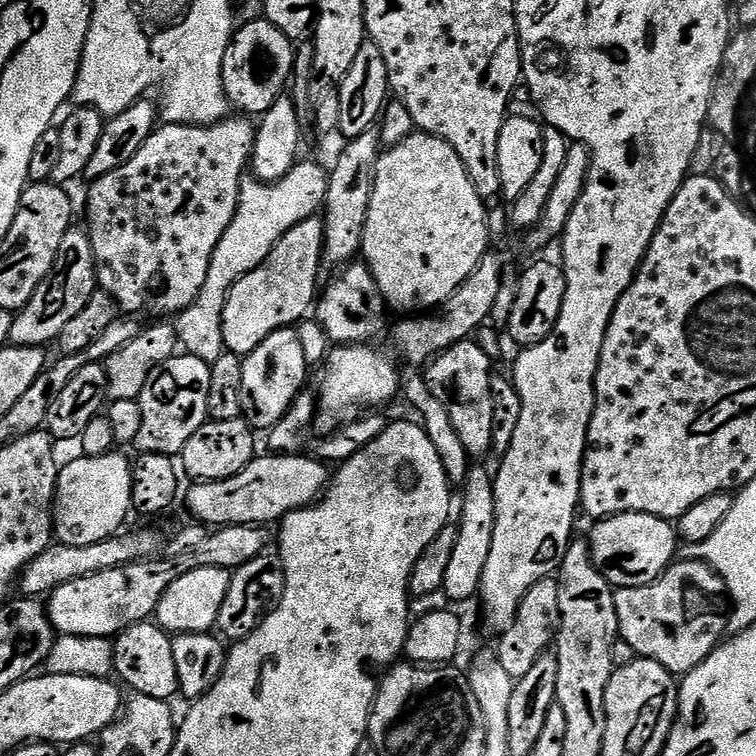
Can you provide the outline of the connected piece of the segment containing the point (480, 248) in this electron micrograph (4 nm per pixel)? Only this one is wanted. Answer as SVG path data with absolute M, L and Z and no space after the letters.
M417 130L398 146L387 149L381 155L380 160L376 163L376 177L370 194L370 210L366 214L362 260L367 264L378 290L384 296L384 303L389 309L401 308L404 314L420 314L425 310L439 308L445 300L451 298L454 290L458 290L458 286L462 286L462 282L466 282L466 278L470 278L470 274L478 266L478 262L489 251L488 243L490 243L490 237L486 201L478 198L478 190L474 190L474 182L470 182L470 178L466 174L466 166L462 166L462 158L458 158L458 154L454 154L454 146L450 146L442 138L431 136L429 132Z

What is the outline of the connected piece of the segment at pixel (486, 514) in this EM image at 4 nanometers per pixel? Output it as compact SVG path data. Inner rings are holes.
M469 467L468 478L462 485L464 505L459 505L458 542L454 542L454 554L446 566L446 578L442 591L448 595L449 601L468 600L477 595L482 582L482 574L486 570L486 562L490 559L490 546L494 542L494 522L496 521L496 499L494 498L494 476L484 468Z

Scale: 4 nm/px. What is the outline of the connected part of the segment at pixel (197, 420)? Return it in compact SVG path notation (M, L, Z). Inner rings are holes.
M175 354L169 360L157 365L145 380L138 399L142 410L142 426L138 430L135 447L141 453L153 452L173 458L179 457L181 450L194 438L194 434L208 420L206 398L210 395L210 366L202 358L187 354Z

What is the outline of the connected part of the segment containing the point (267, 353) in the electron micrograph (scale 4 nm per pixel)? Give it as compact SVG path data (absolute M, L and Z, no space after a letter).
M291 327L278 329L270 334L268 338L252 353L243 357L242 366L242 410L243 419L247 420L249 426L254 430L270 430L290 410L290 406L296 401L296 395L305 387L304 379L308 376L308 360L304 357L304 344L300 341L298 333Z

